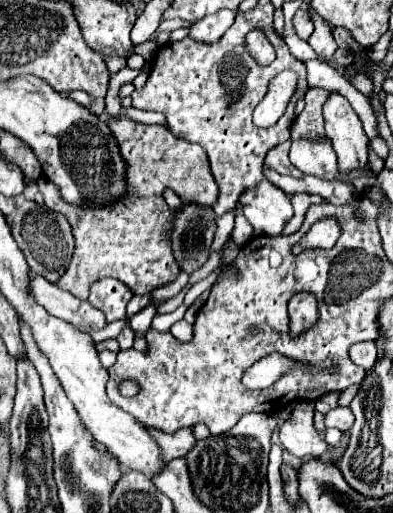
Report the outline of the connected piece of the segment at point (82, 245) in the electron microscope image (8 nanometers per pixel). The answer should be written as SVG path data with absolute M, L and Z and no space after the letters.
M125 116L109 120L109 128L127 160L129 190L119 202L109 208L75 208L63 202L55 184L45 178L37 182L45 206L69 220L75 238L75 254L65 274L57 280L57 286L83 300L89 296L89 286L107 276L127 284L133 294L149 294L153 288L177 278L179 268L175 266L175 258L171 258L171 246L167 246L171 212L161 196L165 188L173 188L183 203L213 204L219 198L219 186L211 174L209 158L199 144L173 136L167 126L137 124Z

